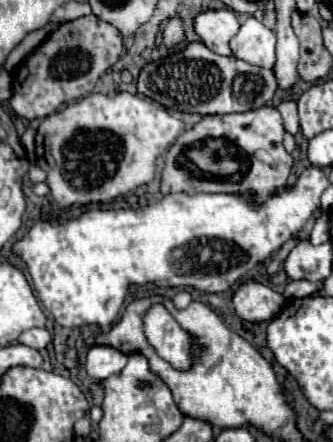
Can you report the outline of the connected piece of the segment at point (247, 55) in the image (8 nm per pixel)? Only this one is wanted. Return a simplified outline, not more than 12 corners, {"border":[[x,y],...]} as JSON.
{"border":[[255,16],[229,40],[235,58],[275,66],[275,32]]}

